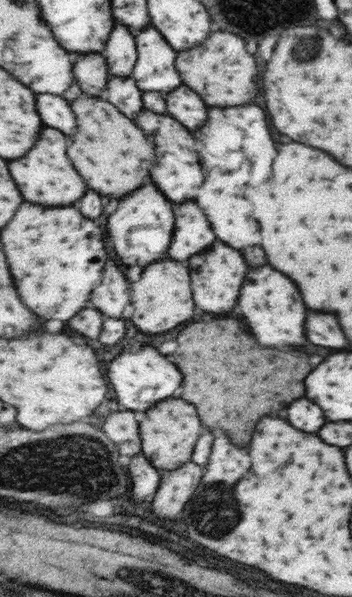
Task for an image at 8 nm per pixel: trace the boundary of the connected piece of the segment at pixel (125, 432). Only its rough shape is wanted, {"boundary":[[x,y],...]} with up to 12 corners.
{"boundary":[[131,411],[113,413],[103,431],[121,455],[141,455],[141,437]]}

